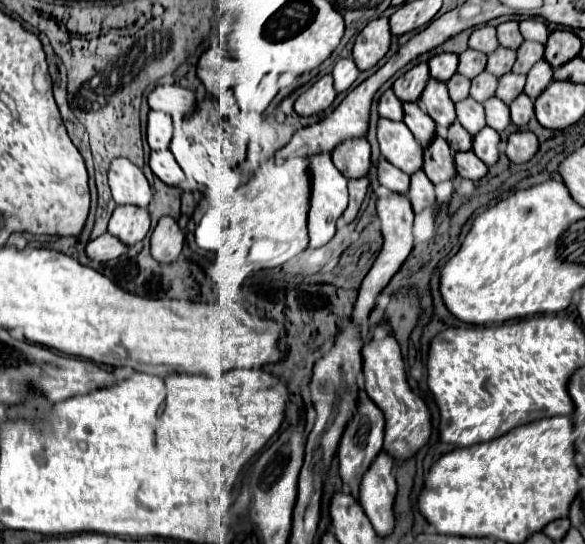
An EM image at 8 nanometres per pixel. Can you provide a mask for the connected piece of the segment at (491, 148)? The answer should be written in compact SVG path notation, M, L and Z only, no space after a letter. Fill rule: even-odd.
M486 127L478 135L474 135L474 153L482 161L486 161L486 165L498 163L498 157L500 157L498 145L500 145L500 133L492 127Z

